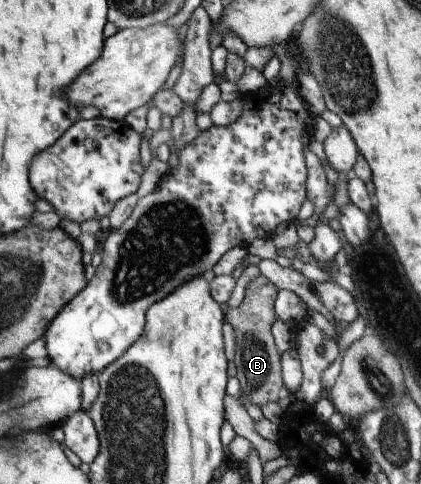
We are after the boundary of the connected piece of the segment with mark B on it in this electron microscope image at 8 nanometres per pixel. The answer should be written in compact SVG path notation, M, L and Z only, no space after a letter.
M256 275L246 287L244 297L235 308L224 308L224 321L228 323L234 331L234 365L236 367L235 378L240 383L240 393L246 399L240 399L240 405L244 401L254 403L262 407L265 403L276 402L283 395L280 353L274 346L270 329L276 319L274 312L274 299L278 293L277 288L268 282L266 277Z

